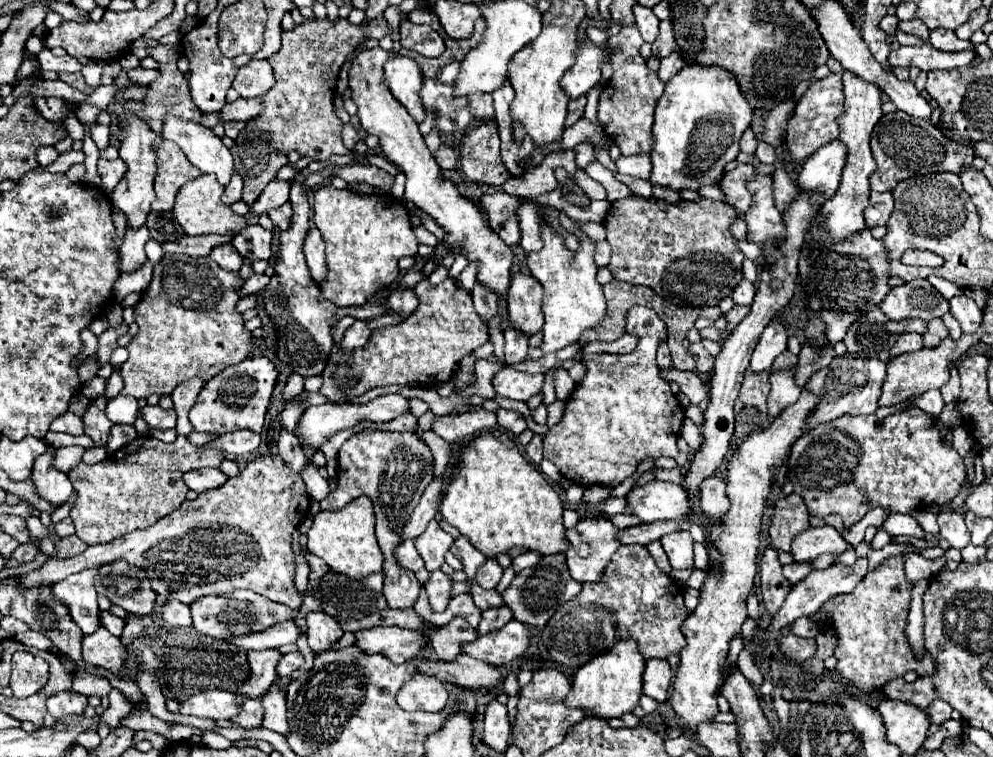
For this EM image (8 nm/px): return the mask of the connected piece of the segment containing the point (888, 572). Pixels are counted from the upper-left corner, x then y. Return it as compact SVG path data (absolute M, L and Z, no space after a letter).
M899 555L895 559L889 559L883 567L869 571L851 595L837 595L823 605L827 611L833 613L831 627L839 635L839 643L835 649L835 669L841 677L849 679L865 693L879 689L885 681L897 675L905 675L909 669L915 669L919 675L933 673L931 655L925 653L923 659L917 661L905 635L911 585L913 583L905 579L903 557Z

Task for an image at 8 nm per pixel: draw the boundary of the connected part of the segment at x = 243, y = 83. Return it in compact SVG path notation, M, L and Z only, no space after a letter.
M253 59L237 71L237 77L233 81L233 89L241 97L251 99L251 97L259 97L259 95L267 93L273 87L273 83L275 83L275 77L273 77L269 61L255 61Z

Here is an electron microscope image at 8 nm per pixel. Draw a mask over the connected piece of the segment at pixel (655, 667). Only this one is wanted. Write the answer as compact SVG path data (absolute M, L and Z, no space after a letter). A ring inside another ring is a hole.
M649 659L643 673L643 693L663 703L669 693L673 671L667 659Z

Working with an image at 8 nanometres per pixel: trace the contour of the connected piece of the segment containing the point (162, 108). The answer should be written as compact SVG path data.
M157 45L157 47L147 47L147 53L153 57L155 61L159 61L159 71L161 71L161 77L155 79L151 85L149 85L149 91L147 91L147 97L145 97L145 103L127 103L127 109L133 111L135 115L143 117L149 127L157 133L161 133L161 125L163 125L163 113L177 113L179 117L183 119L193 119L193 121L199 121L201 119L201 111L195 107L193 99L191 99L191 91L187 87L187 77L177 69L177 59L181 55L179 47L177 45Z

